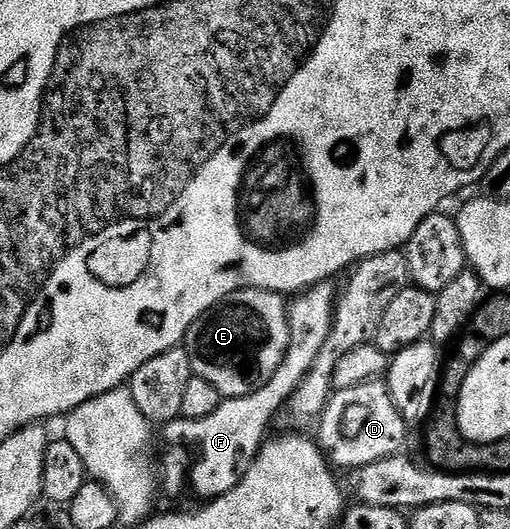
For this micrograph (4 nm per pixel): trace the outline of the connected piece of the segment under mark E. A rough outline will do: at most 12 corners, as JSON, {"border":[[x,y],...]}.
{"border":[[274,290],[234,292],[182,345],[221,399],[251,394],[286,354]]}

